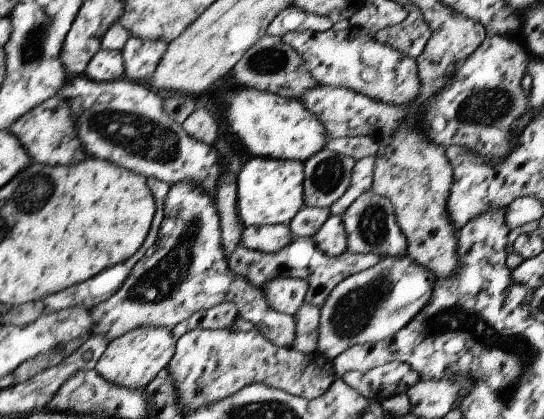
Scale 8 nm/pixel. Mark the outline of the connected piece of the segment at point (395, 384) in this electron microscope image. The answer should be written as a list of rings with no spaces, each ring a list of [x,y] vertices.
[[[393,361],[364,373],[349,371],[342,379],[366,399],[375,401],[406,393],[421,380],[419,371],[414,371],[410,364],[401,361]]]

